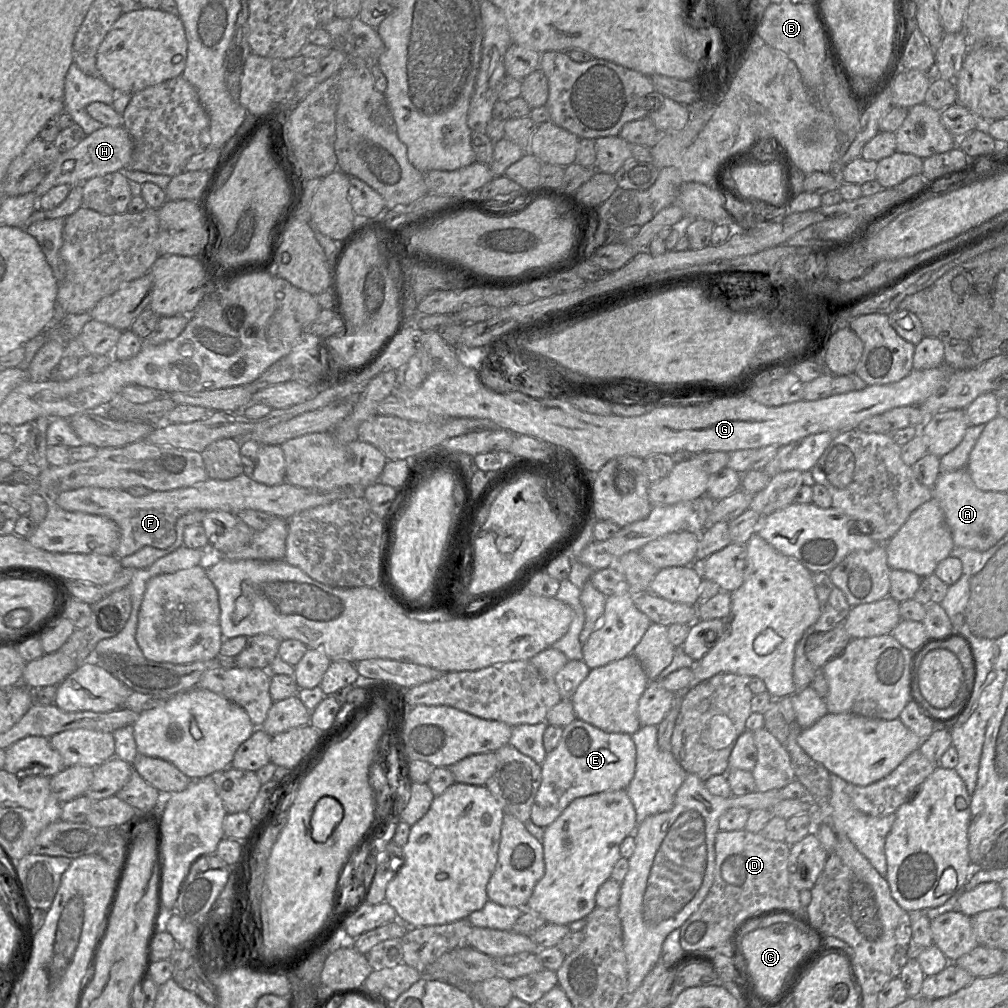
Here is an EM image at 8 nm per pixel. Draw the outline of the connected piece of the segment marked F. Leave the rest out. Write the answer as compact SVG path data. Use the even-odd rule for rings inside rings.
M243 473L230 480L209 478L190 487L153 491L141 497L133 497L126 490L82 487L60 493L55 501L63 510L104 516L114 521L120 533L119 545L114 556L121 559L146 546L157 549L170 547L176 540L177 519L192 510L219 510L237 514L242 510L252 509L290 519L305 509L330 504L338 499L364 497L365 488L362 485L346 485L325 491L292 485L287 481L267 486Z

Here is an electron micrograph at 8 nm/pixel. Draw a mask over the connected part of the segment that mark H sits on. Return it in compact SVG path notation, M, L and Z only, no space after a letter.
M104 126L87 135L76 147L61 153L50 172L34 190L37 198L59 185L75 186L128 166L133 152L133 141L124 126Z

